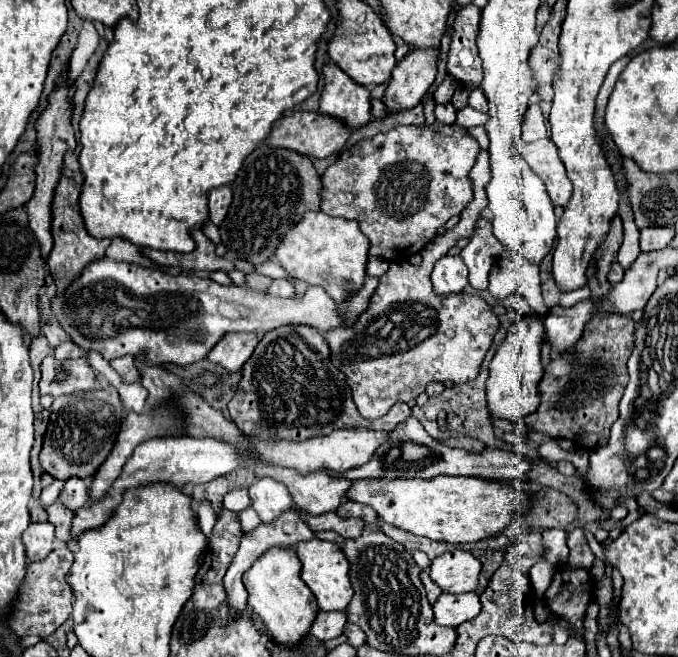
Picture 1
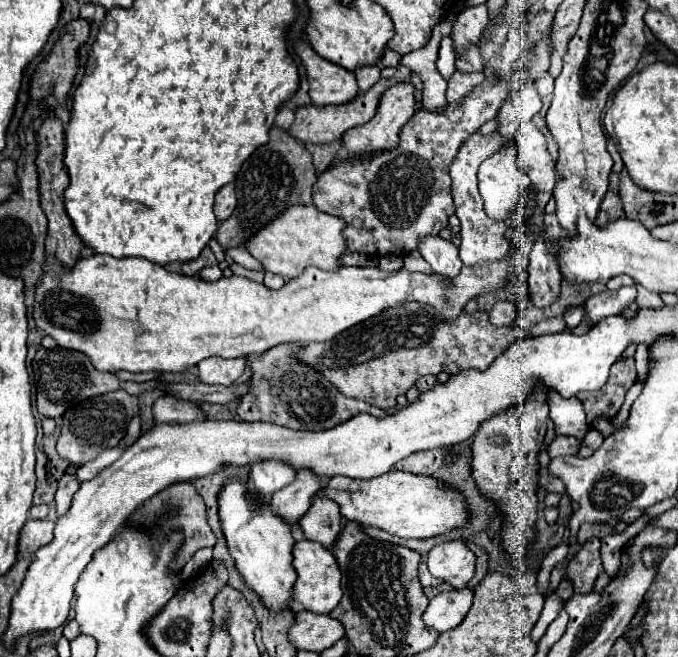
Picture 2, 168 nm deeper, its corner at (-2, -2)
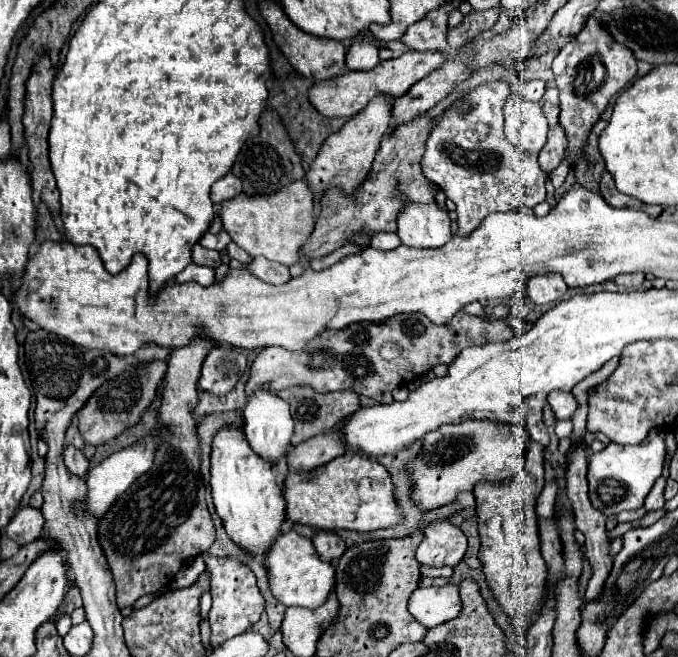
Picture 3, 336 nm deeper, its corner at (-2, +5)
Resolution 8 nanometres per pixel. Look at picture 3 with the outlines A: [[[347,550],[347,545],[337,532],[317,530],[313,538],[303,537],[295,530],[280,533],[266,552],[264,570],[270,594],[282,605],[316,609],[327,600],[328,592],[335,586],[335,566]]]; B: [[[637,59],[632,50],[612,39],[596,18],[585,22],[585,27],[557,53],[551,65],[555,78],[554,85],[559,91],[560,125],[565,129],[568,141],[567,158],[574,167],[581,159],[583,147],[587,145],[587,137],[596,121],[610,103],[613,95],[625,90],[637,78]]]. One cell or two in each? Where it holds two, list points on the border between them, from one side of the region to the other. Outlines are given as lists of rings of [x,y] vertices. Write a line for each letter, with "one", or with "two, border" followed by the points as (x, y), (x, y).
A: two, border (311, 538), (313, 549), (318, 556), (326, 562), (335, 563)
B: one

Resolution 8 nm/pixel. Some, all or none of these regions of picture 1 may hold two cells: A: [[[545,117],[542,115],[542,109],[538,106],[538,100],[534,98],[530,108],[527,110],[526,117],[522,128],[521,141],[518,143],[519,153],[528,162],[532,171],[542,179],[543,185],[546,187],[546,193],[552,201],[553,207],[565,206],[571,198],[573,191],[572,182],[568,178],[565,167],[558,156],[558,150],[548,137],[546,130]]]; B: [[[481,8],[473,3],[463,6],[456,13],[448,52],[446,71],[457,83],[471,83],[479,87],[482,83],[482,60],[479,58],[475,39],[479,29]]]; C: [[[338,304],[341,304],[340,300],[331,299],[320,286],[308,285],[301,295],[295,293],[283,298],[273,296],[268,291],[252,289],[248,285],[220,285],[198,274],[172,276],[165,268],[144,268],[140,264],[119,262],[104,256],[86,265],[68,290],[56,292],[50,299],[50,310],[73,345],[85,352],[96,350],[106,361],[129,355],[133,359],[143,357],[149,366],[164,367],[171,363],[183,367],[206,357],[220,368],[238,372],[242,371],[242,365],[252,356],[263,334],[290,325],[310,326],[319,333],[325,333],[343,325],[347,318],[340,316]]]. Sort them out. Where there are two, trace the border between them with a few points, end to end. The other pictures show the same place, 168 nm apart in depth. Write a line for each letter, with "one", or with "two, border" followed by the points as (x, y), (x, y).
A: two, border (548, 138), (534, 140), (521, 141)
B: one
C: two, border (259, 336), (249, 332), (226, 333), (209, 350), (206, 356)

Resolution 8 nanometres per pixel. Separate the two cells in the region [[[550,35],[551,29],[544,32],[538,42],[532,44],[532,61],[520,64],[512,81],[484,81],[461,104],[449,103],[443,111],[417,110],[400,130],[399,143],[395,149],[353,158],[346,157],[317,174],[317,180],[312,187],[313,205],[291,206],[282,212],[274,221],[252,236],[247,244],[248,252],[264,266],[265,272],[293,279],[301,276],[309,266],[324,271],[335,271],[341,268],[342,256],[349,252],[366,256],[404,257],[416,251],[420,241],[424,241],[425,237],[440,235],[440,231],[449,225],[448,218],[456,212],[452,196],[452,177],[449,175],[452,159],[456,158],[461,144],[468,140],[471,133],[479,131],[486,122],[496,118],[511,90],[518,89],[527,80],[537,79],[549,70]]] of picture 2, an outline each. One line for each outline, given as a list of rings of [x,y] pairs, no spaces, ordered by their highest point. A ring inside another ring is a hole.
[[[551,29],[532,44],[532,61],[520,64],[512,81],[484,81],[461,104],[449,103],[443,111],[417,110],[400,130],[395,149],[346,157],[317,174],[312,187],[313,205],[345,221],[343,234],[349,252],[366,256],[404,257],[416,251],[425,237],[438,236],[441,230],[448,227],[448,218],[456,212],[452,177],[449,175],[452,159],[456,158],[461,144],[468,140],[471,133],[496,118],[511,90],[549,70],[550,35]]]
[[[314,205],[291,206],[252,236],[247,250],[264,266],[265,272],[273,272],[283,278],[301,276],[309,266],[335,271],[341,268],[342,256],[349,253],[343,234],[345,229],[345,221],[316,209]]]

